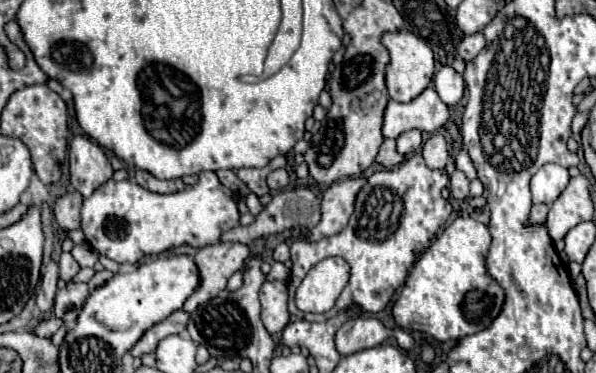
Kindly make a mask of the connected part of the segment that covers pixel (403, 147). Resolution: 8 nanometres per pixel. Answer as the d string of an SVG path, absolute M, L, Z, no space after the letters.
M405 131L397 137L397 151L401 155L411 155L423 145L423 137L419 131Z

